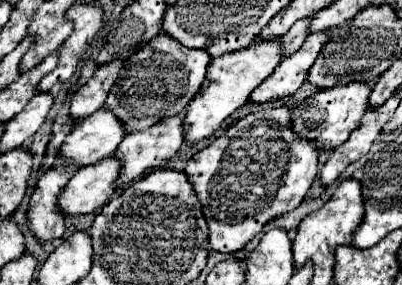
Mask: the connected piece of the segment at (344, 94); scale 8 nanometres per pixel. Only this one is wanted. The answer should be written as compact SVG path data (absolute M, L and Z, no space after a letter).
M351 81L347 85L335 85L331 89L323 89L309 97L307 101L295 107L293 129L301 133L301 137L313 137L321 145L321 149L335 149L343 141L349 139L351 131L359 127L363 113L369 109L369 95L373 85L367 81Z

